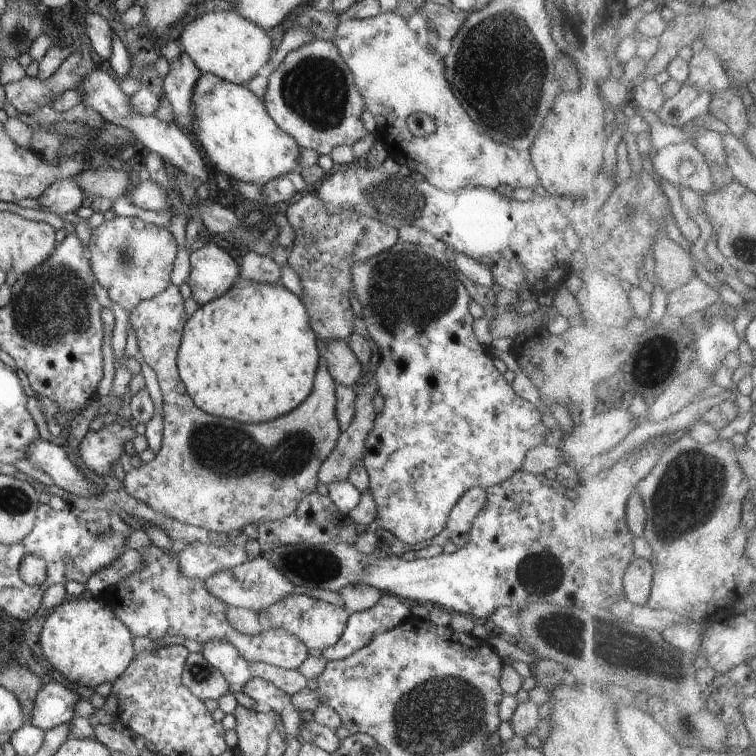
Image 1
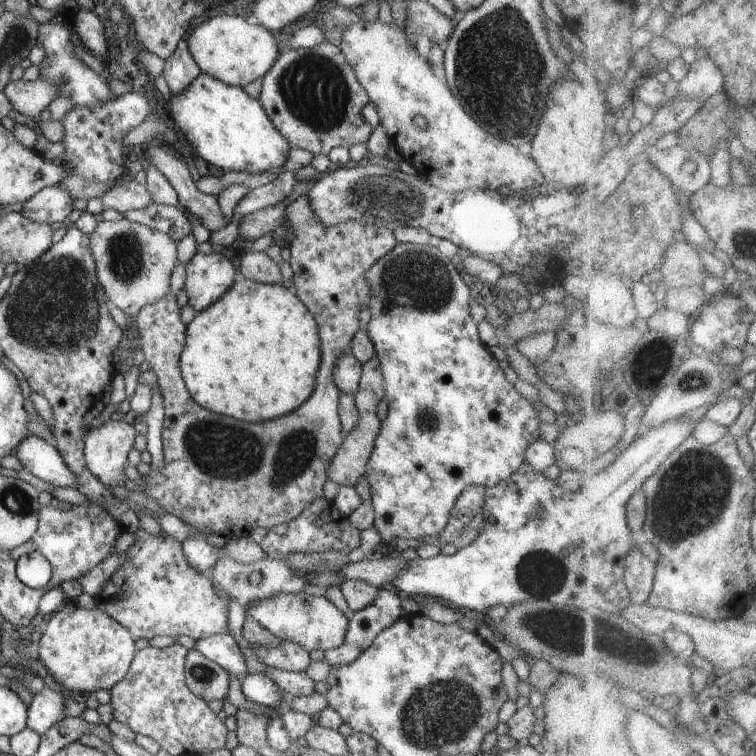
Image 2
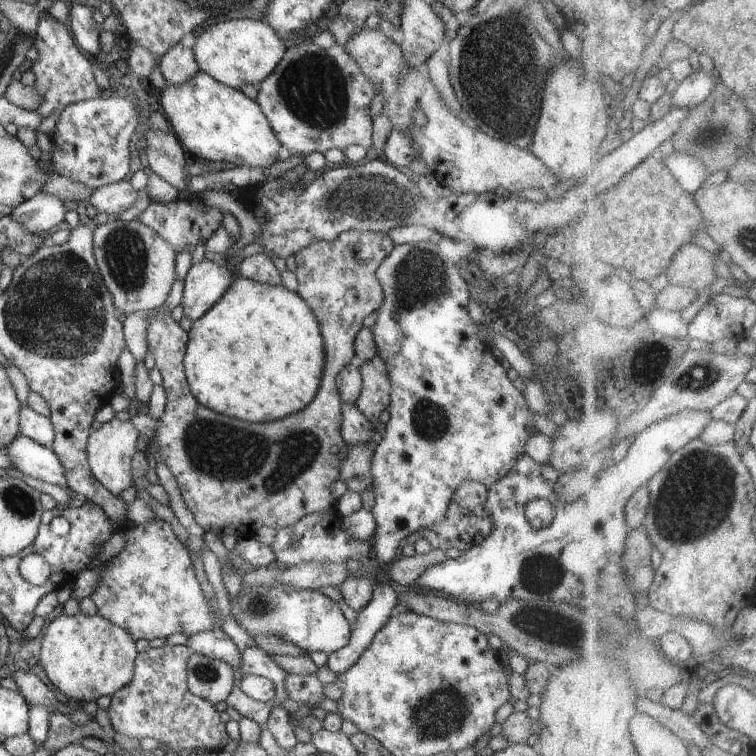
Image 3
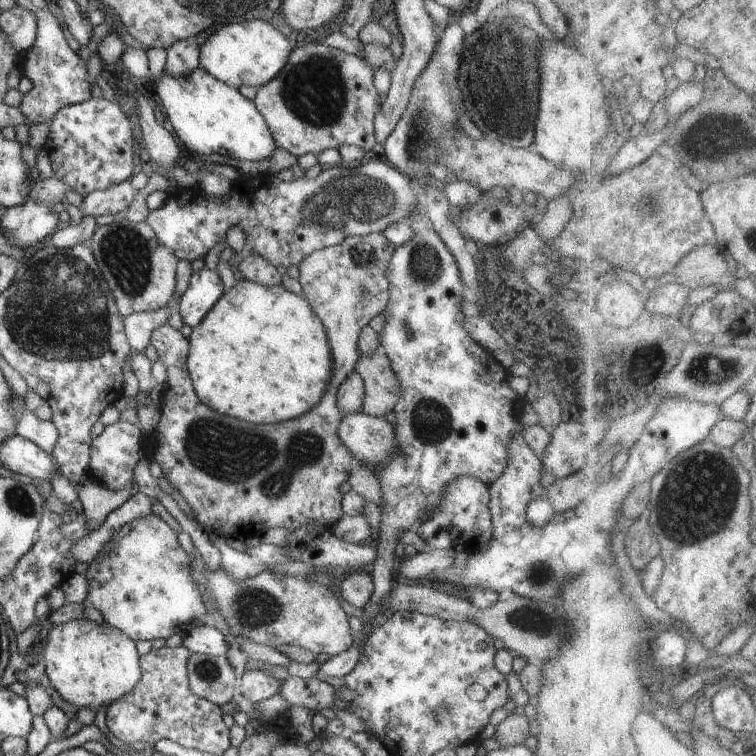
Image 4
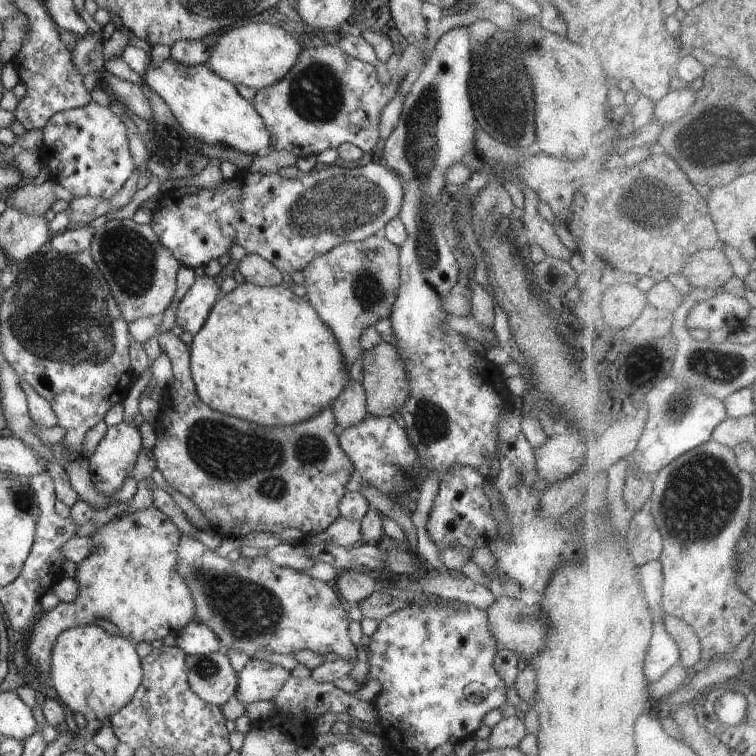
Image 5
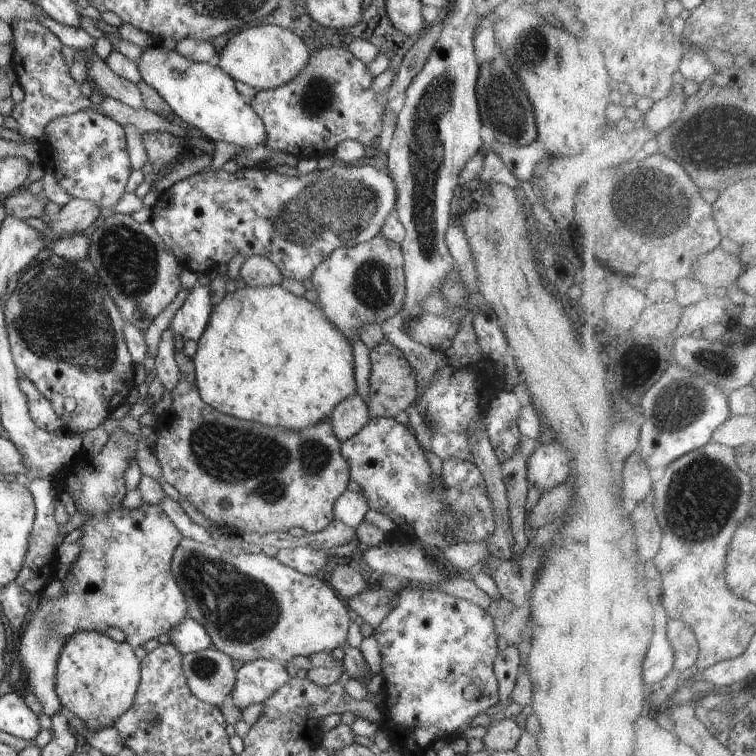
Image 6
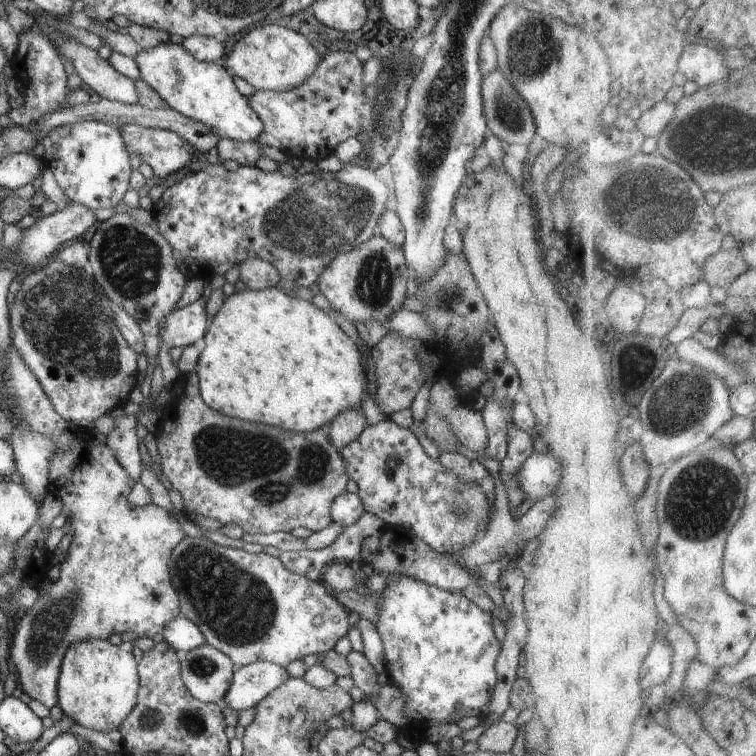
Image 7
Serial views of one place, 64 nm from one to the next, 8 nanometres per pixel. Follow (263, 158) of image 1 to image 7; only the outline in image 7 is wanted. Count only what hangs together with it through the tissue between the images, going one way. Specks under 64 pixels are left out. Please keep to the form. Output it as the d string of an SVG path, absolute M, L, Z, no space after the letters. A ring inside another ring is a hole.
M173 42L149 49L140 48L134 60L141 74L140 79L156 90L165 104L196 122L206 124L220 139L257 142L256 138L262 134L262 121L252 110L247 97L238 92L224 64L200 62L182 44Z

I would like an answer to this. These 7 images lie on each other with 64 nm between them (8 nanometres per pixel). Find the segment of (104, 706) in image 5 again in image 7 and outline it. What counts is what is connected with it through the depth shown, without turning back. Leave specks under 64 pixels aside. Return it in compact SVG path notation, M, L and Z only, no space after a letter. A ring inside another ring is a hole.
M82 640L68 648L62 658L57 684L58 708L64 716L94 732L118 730L122 720L134 710L140 686L136 658L132 654L134 641L119 646L108 640Z

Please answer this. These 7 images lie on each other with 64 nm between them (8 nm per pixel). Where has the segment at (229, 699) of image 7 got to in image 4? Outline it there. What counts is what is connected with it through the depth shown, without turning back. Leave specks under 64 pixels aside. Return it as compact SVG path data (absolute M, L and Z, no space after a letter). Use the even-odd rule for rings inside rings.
M246 670L242 678L238 680L237 693L257 703L278 694L281 686L282 684L274 676L262 670Z

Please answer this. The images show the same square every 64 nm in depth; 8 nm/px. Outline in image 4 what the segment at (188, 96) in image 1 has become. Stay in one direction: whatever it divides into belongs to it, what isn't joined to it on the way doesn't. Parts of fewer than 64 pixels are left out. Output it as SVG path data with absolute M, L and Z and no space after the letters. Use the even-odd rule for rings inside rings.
M186 40L175 42L166 50L167 58L163 72L183 77L200 66L200 45Z

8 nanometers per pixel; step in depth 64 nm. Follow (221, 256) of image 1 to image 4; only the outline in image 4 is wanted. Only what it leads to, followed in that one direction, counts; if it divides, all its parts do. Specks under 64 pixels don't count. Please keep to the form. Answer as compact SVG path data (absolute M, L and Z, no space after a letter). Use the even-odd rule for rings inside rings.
M204 265L198 272L193 272L177 308L184 324L191 328L200 326L222 294L224 286L217 270L210 270Z

